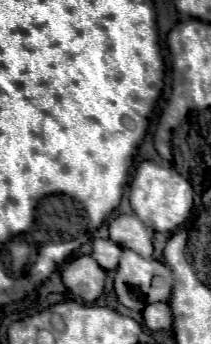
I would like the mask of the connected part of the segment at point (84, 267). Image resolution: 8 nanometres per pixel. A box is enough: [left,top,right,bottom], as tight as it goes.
[61,256,105,304]

